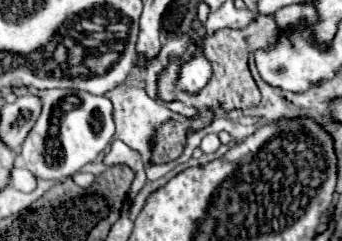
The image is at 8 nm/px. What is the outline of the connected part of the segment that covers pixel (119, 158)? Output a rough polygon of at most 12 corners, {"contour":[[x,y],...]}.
{"contour":[[114,141],[104,155],[104,165],[124,163],[136,171],[130,199],[146,185],[140,153]]}

